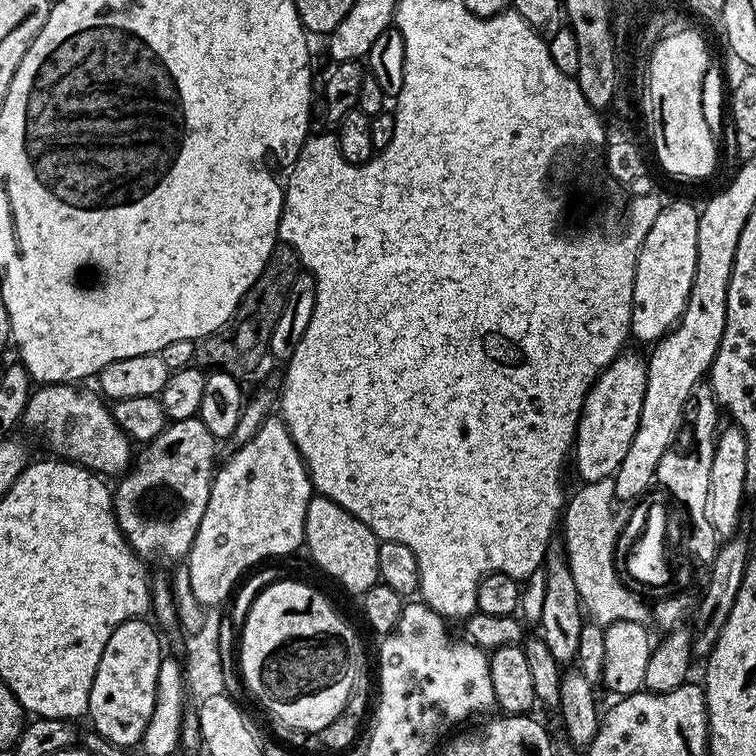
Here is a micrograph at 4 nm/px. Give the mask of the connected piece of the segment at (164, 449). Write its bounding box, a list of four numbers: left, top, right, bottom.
[112,416,218,561]

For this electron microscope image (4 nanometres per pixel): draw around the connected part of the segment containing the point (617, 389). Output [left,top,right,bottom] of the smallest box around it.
[574,351,648,481]

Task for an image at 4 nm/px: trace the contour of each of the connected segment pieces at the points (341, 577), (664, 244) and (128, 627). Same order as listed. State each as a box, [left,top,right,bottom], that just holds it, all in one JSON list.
[[304,494,380,594],[630,200,701,346],[87,618,162,749]]

